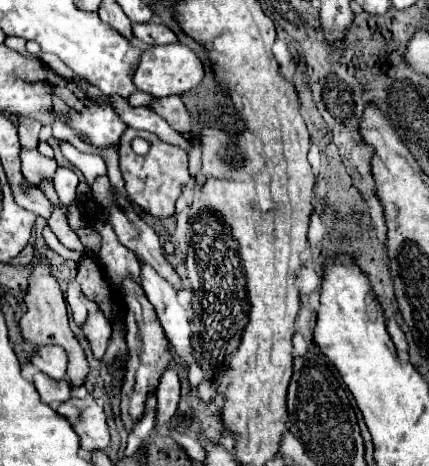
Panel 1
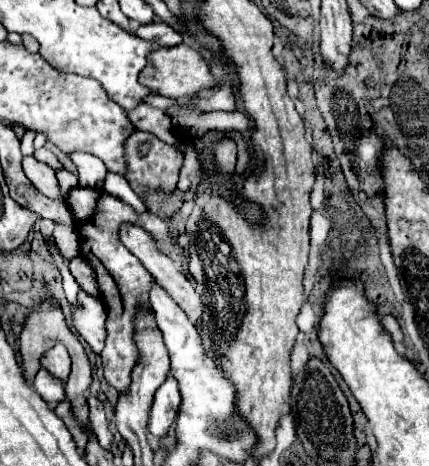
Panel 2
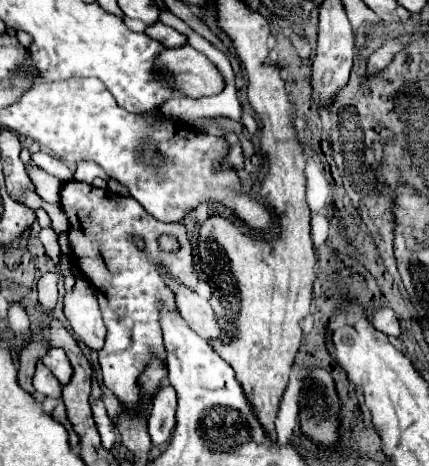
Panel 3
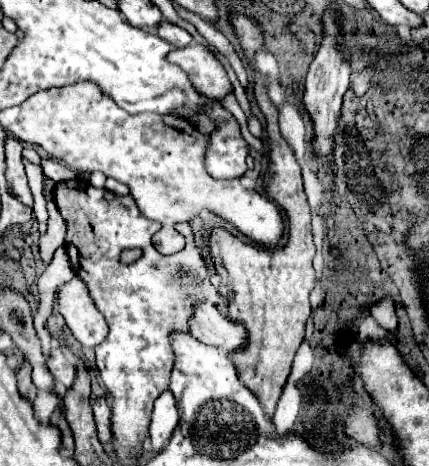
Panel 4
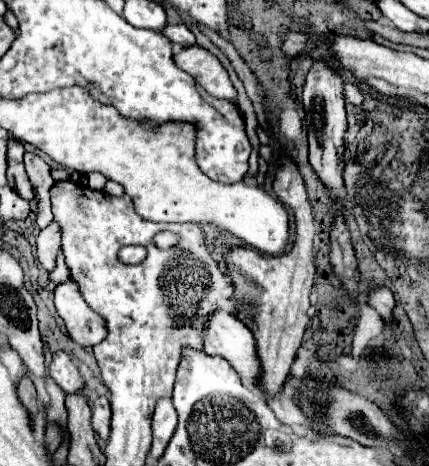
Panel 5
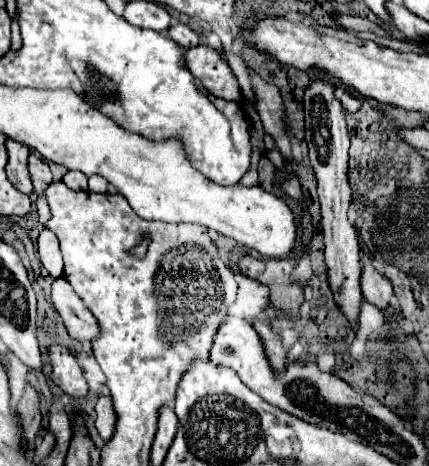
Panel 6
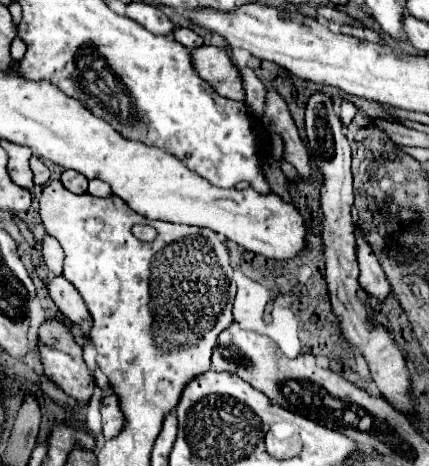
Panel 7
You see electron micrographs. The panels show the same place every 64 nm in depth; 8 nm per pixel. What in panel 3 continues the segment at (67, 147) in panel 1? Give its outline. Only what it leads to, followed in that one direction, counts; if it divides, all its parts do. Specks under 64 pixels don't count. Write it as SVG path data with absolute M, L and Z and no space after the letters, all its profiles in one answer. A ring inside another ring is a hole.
M78 162L78 168L76 168L76 174L74 174L74 180L84 182L84 184L92 184L94 178L106 178L104 170L100 170L100 166L94 164L94 162Z

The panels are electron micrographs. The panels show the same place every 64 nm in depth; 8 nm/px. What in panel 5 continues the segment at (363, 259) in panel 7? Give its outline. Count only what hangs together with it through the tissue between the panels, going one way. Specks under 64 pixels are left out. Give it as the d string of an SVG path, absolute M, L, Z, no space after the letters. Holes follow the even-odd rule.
M376 288L376 290L370 290L368 292L368 304L382 316L382 320L386 324L390 324L394 320L392 316L392 310L396 306L396 300L392 296L392 292L388 288Z

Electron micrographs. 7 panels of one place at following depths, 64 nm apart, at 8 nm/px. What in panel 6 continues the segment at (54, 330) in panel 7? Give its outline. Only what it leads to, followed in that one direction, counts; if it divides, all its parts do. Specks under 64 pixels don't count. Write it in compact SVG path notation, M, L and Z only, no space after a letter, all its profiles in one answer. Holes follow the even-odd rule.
M64 346L50 348L50 362L52 362L52 380L56 386L62 388L72 398L82 398L88 392L88 384L82 376L82 368L76 362L76 356Z

